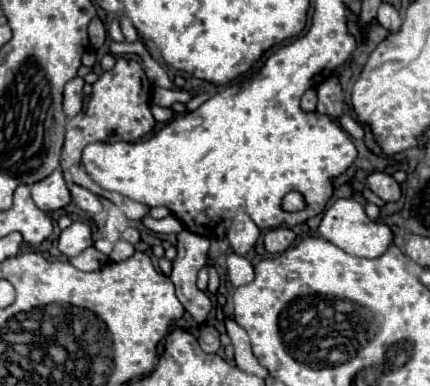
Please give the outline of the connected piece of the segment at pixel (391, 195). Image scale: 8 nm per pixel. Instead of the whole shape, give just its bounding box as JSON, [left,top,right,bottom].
[367,172,401,202]

